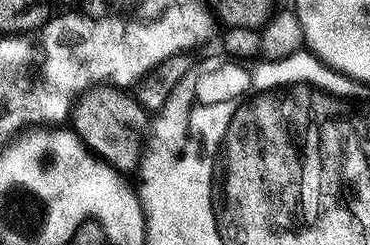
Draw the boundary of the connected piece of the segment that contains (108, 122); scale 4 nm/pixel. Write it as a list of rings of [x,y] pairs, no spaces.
[[[108,86],[89,92],[75,108],[72,127],[79,139],[115,172],[139,170],[144,159],[142,138],[148,135],[148,113],[138,104],[137,98],[130,99],[126,93],[119,93]]]

